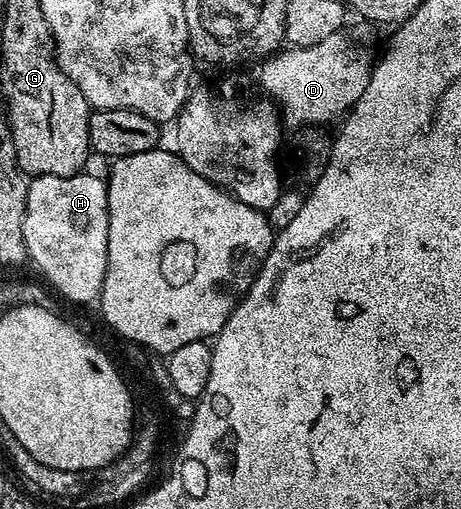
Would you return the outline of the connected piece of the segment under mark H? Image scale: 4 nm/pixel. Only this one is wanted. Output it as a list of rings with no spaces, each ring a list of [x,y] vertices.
[[[84,174],[34,177],[27,186],[23,237],[30,263],[35,263],[43,271],[44,278],[48,280],[46,283],[55,292],[57,290],[65,299],[76,300],[79,304],[87,304],[90,300],[91,303],[98,301],[99,292],[103,289],[105,282],[107,251],[109,250],[106,183]]]

